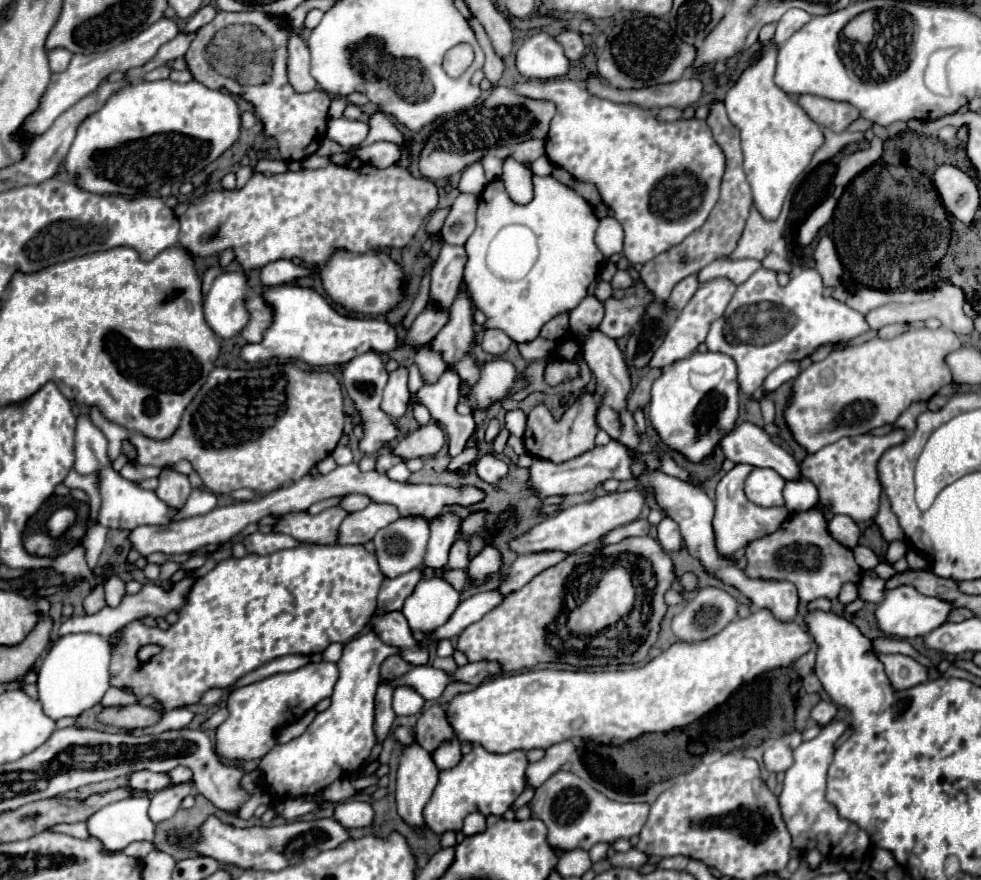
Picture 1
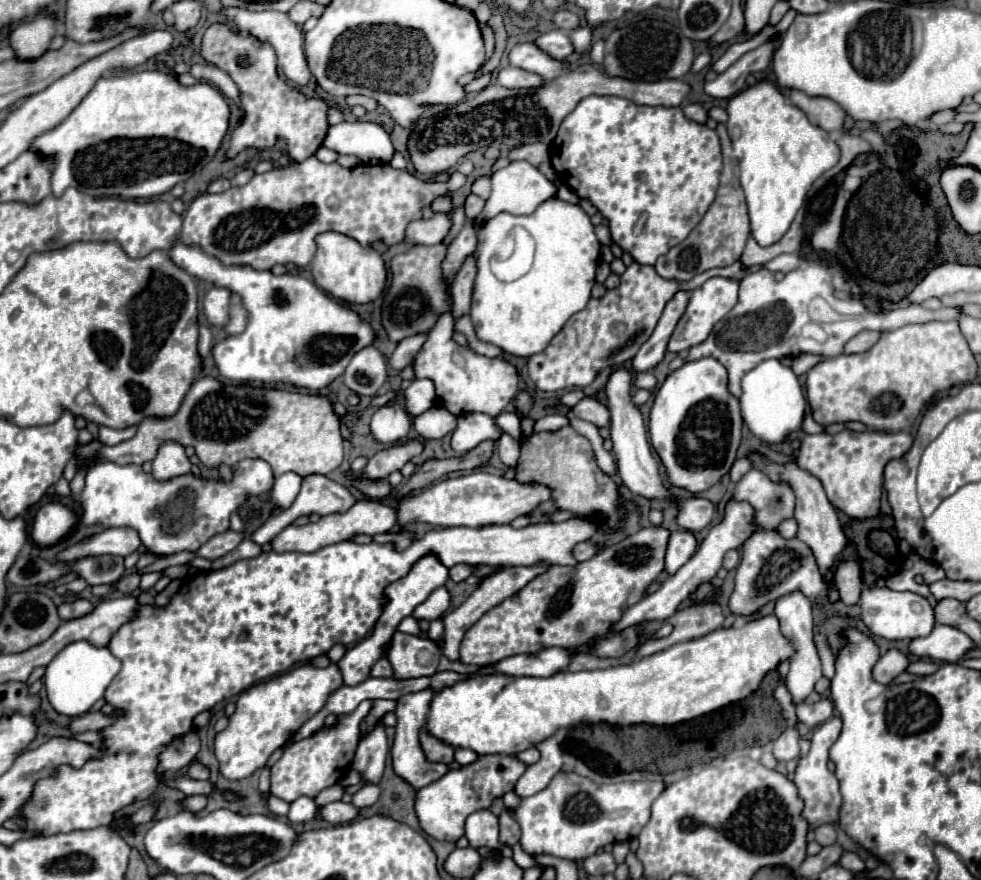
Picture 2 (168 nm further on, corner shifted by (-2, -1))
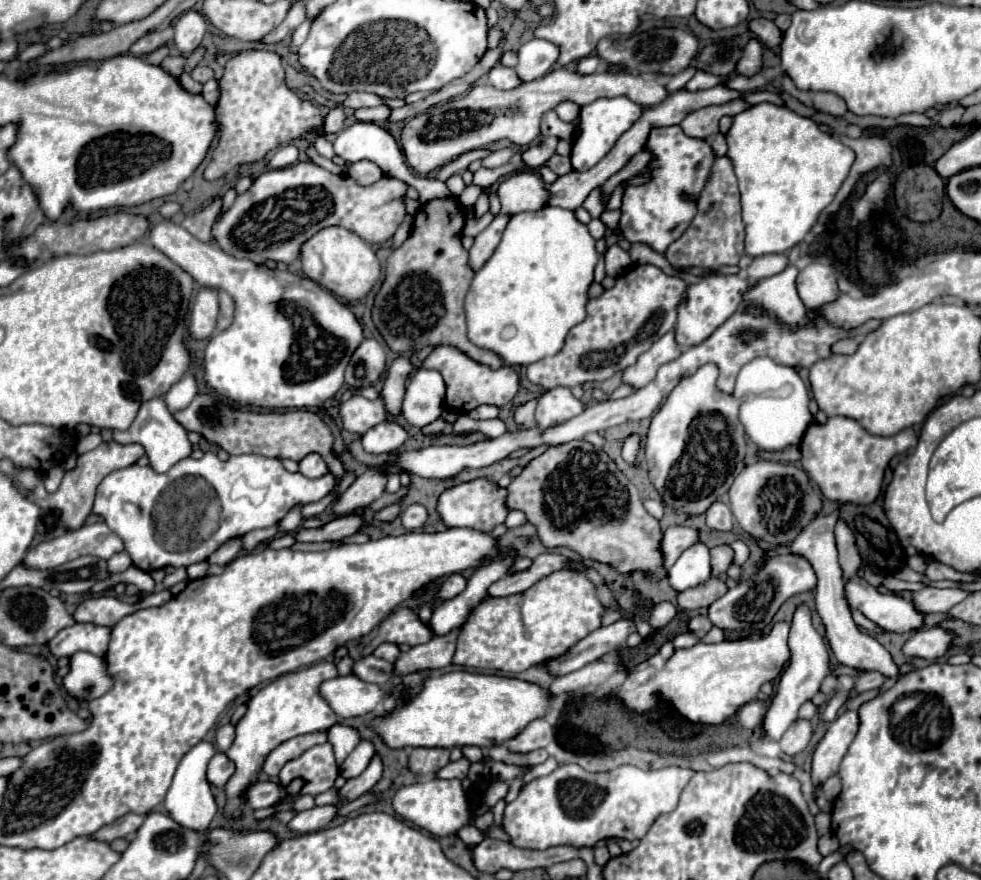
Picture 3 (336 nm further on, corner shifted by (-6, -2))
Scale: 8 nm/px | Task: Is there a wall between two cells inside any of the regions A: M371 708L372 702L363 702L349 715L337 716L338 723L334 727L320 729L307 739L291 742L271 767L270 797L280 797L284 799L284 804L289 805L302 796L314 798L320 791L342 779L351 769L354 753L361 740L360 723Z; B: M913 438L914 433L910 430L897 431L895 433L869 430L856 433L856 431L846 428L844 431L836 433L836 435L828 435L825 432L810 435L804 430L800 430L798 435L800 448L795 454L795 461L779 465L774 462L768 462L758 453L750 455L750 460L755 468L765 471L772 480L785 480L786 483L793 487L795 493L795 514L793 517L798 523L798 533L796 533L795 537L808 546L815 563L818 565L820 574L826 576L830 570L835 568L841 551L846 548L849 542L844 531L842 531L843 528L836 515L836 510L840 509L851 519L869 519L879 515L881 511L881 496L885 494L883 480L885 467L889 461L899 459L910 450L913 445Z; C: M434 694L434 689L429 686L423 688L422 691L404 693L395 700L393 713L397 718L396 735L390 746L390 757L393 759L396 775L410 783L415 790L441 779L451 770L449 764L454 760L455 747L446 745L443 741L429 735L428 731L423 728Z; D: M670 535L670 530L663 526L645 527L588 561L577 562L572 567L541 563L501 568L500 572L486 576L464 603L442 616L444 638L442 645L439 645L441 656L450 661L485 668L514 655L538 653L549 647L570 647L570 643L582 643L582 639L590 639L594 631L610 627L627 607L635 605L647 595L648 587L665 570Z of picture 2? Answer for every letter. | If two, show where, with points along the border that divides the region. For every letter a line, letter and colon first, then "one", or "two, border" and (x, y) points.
A: one
B: two, border (795, 461), (803, 470), (818, 480), (827, 500), (835, 510)
C: two, border (422, 727), (418, 731), (418, 744), (422, 754), (428, 761), (448, 764)
D: two, border (548, 565), (516, 592), (486, 610), (463, 633), (458, 649), (459, 660)

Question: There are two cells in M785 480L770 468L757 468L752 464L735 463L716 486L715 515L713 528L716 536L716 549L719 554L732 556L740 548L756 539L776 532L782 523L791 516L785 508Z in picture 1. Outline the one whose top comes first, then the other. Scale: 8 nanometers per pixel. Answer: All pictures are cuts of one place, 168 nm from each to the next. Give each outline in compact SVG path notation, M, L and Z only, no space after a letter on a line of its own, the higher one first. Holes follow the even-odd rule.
M735 463L735 466L722 476L715 488L713 528L716 536L716 549L724 556L732 556L740 548L747 547L750 542L776 532L791 516L791 512L785 506L764 508L748 500L744 483L754 468L752 464Z
M755 467L744 483L748 500L764 508L785 506L784 487L784 478L770 468Z

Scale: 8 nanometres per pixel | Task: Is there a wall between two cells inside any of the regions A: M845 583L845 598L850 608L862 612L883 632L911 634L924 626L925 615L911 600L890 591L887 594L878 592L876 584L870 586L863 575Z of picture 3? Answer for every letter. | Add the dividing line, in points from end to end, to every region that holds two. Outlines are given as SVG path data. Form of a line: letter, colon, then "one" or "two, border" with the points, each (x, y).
A: one

